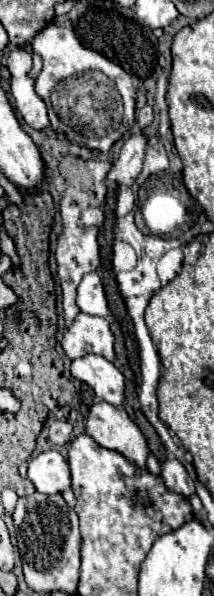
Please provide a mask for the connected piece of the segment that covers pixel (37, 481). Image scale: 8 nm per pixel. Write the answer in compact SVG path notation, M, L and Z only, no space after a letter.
M50 449L40 455L36 455L28 463L28 479L34 483L38 493L64 493L70 489L70 469L66 459Z

